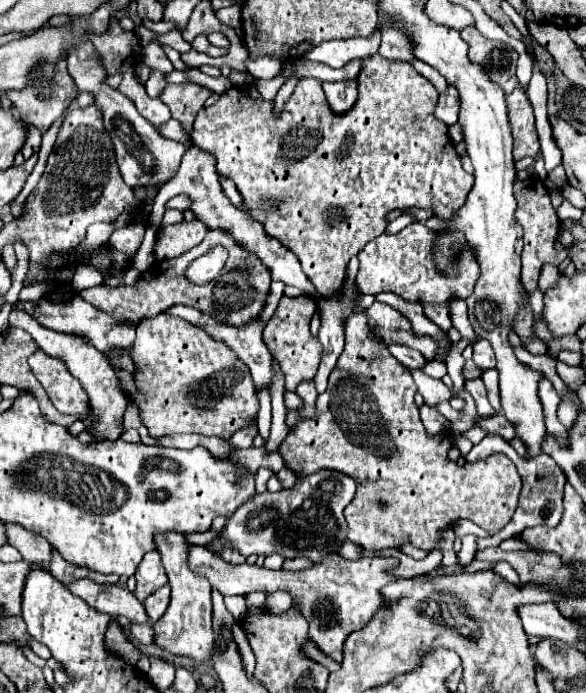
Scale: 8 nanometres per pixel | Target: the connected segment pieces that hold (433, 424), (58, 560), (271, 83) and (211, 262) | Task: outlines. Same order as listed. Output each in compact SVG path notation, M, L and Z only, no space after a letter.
M426 404L420 408L420 418L422 418L422 422L424 422L424 426L428 428L430 434L440 432L440 428L438 428L438 416L440 416L440 414L438 414L434 408L426 406Z
M54 550L54 556L52 556L52 562L50 562L50 572L54 578L58 578L60 582L72 582L72 580L80 580L80 578L90 578L94 582L104 582L104 584L116 584L118 582L118 576L116 574L100 574L100 572L94 572L90 568L78 568L70 562L66 562L56 550Z
M282 70L282 72L278 72L274 78L270 78L270 80L258 80L258 82L256 82L256 88L258 88L258 92L262 92L262 96L264 96L266 100L274 100L278 88L280 88L286 80L288 80L288 76L286 76L284 70Z
M214 246L204 256L192 260L192 264L186 270L186 278L192 284L204 284L224 268L227 258L228 252L222 246Z

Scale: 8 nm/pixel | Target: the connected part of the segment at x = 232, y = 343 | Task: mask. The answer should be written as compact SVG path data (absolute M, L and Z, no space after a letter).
M272 282L272 284L270 284L268 298L266 298L266 304L264 304L264 310L260 312L260 316L258 316L256 320L250 320L250 322L244 324L244 326L228 326L228 324L222 324L222 322L218 322L216 318L212 318L210 314L202 314L200 310L188 308L188 306L172 306L172 308L168 310L168 314L180 316L182 320L186 320L186 322L190 322L190 324L196 324L196 326L200 326L200 328L206 328L212 338L220 338L220 340L226 342L230 348L234 348L234 352L238 354L238 358L242 358L242 362L250 368L256 390L262 390L262 388L270 388L272 376L274 376L274 370L272 370L272 356L270 356L266 344L262 342L262 330L264 330L266 322L270 320L270 316L274 314L276 306L278 306L278 300L282 298L282 292L284 292L284 295L288 296L288 294L290 294L290 288L295 287L286 286L284 289L282 282Z

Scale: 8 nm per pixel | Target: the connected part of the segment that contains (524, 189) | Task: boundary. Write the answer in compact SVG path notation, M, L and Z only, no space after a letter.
M532 178L532 182L530 180L524 180L524 182L516 180L514 182L514 196L516 196L516 202L518 202L516 218L520 220L520 226L524 232L524 246L521 255L521 281L524 288L526 288L526 292L532 295L534 288L538 286L540 268L544 264L558 266L562 260L566 260L566 252L558 252L554 248L556 236L558 236L558 230L560 230L560 222L558 222L558 216L554 214L554 210L550 206L550 196L548 196L546 186L536 178Z

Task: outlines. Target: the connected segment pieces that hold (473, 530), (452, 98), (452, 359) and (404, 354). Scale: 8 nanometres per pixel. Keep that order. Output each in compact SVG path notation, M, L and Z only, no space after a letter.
M460 520L460 522L454 526L454 534L456 534L456 538L462 538L462 536L466 536L466 534L474 534L474 536L478 536L478 538L486 536L486 532L484 532L480 526L476 526L474 522L470 522L470 520Z
M448 86L438 96L438 104L434 108L434 116L450 126L450 124L456 124L456 120L458 120L458 108L460 108L458 90L454 90L454 86Z
M462 338L458 343L453 344L450 354L445 360L447 373L453 381L452 398L464 389L464 379L462 377L462 368L464 364L461 364L462 352L467 345L473 345L476 340L468 340Z
M392 344L392 346L388 346L390 348L390 352L392 352L392 356L394 358L398 358L404 366L408 366L408 368L422 368L424 364L426 364L426 360L422 358L422 354L418 354L416 350L412 350L412 348L404 348L404 346L398 346L398 344Z

